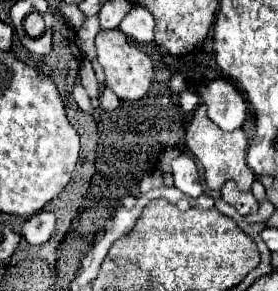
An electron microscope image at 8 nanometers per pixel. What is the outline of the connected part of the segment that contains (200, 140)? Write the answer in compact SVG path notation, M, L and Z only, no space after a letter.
M199 104L199 108L195 110L195 116L187 128L187 148L191 150L191 154L201 162L203 170L205 170L205 182L211 190L219 190L227 180L235 180L239 190L247 192L251 190L251 184L255 180L255 174L249 170L245 158L247 158L247 138L245 132L233 130L233 132L225 132L221 130L217 124L213 124L207 116L205 116L205 106Z

